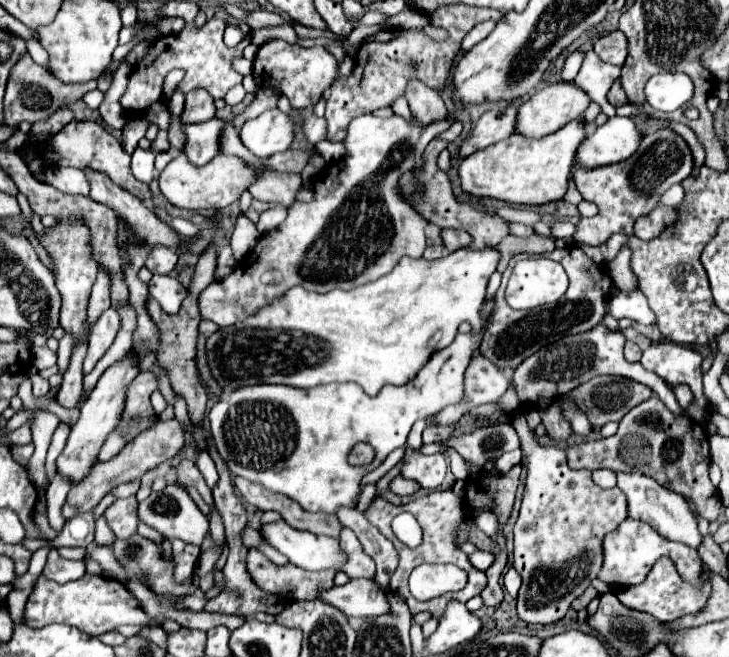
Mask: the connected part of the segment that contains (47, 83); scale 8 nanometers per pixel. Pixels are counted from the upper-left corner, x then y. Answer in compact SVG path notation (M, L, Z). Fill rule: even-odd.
M24 54L14 68L10 70L10 78L6 84L6 96L4 96L4 122L10 126L18 126L22 120L36 122L42 118L48 118L52 112L64 106L66 100L80 100L86 92L94 90L96 82L82 82L82 84L64 84L58 78L54 78L46 68L38 66L30 54Z

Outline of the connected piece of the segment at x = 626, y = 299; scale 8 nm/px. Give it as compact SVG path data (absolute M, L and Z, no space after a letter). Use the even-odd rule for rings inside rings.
M640 290L632 292L620 292L610 300L610 314L620 318L630 318L640 324L654 324L654 312L648 306L646 296Z

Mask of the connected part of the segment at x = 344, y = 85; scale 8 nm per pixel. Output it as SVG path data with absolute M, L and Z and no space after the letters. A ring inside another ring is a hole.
M454 4L450 8L440 8L432 22L438 22L438 26L446 28L450 32L448 40L434 42L424 32L406 32L390 42L364 42L356 54L356 66L350 78L338 78L338 84L330 88L328 100L326 100L326 120L328 120L328 140L342 142L342 136L346 134L346 128L350 120L362 114L372 114L374 110L388 104L388 96L396 98L404 94L406 82L410 78L418 78L424 84L428 84L434 90L440 90L446 84L448 72L452 68L452 60L460 50L462 38L484 20L500 20L504 14L500 10L492 8L470 8L462 4Z

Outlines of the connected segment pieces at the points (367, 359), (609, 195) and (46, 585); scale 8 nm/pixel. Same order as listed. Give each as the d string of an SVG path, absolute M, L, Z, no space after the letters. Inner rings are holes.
M464 248L440 260L402 258L390 274L352 290L336 288L318 294L304 288L290 288L284 296L276 298L266 308L260 308L256 314L220 328L206 338L206 356L212 378L224 392L254 384L314 388L330 382L356 382L372 396L386 384L402 386L418 374L434 352L454 340L460 322L469 322L473 334L480 331L480 308L484 304L488 278L496 270L496 264L498 252L494 252L494 248L484 248L480 252Z
M656 130L652 134L642 136L638 150L622 164L594 168L590 172L582 172L582 168L574 170L572 180L578 192L584 196L584 200L590 200L598 206L598 214L594 218L580 220L574 240L588 246L598 246L616 232L632 236L634 222L640 216L648 216L660 204L660 196L672 184L688 178L690 172L692 172L690 148L678 134L670 130Z
M84 574L80 580L56 584L44 576L38 578L28 604L26 604L26 624L30 628L44 628L48 624L68 624L76 626L82 632L90 632L90 636L100 636L104 632L114 630L120 624L134 624L134 626L160 626L158 620L144 614L138 600L130 594L130 590L114 580L102 576Z

